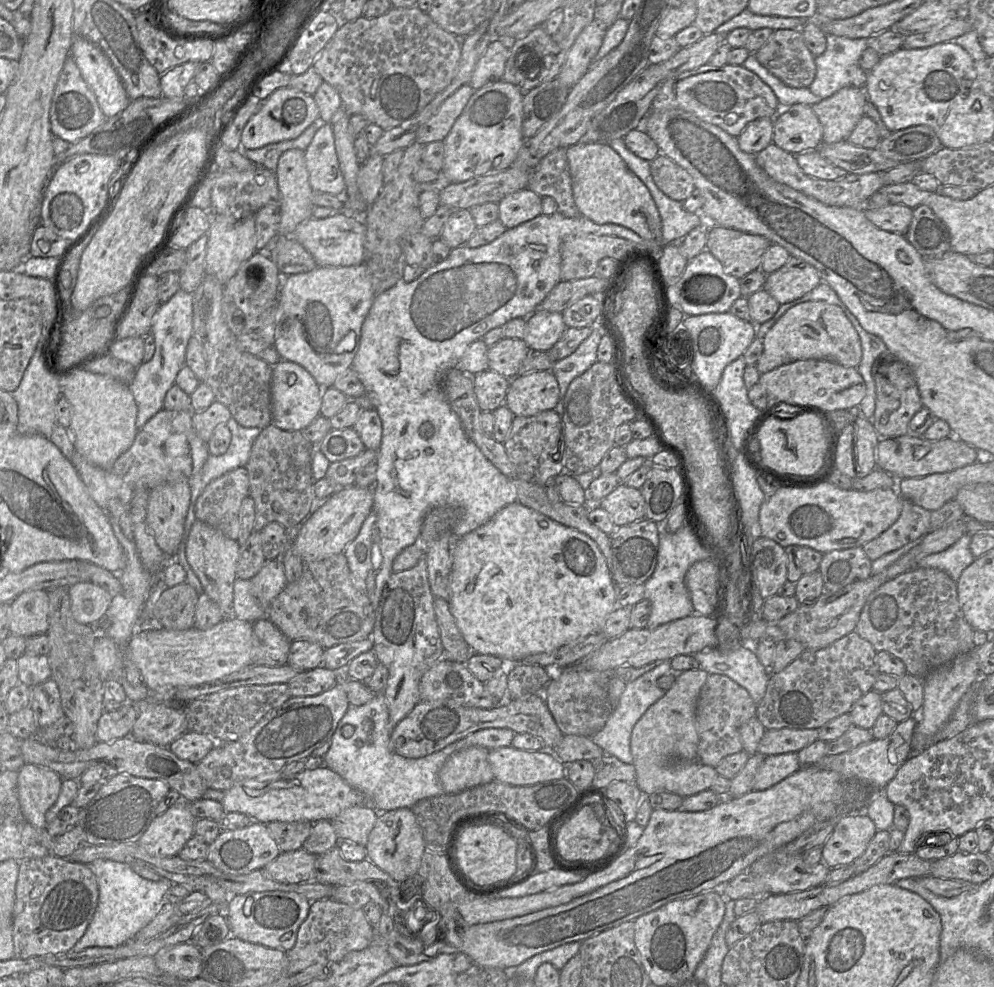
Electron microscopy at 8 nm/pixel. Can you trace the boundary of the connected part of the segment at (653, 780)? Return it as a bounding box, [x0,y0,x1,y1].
[630,669,717,797]

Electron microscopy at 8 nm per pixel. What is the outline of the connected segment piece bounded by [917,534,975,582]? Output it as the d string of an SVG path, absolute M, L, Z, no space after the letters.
M964 534L945 550L924 557L917 567L941 570L957 582L961 573L975 560L970 551L972 535Z

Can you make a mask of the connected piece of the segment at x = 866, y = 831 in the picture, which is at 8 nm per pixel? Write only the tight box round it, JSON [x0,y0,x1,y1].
[821,812,876,869]

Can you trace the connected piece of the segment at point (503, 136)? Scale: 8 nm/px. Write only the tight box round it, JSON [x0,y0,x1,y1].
[442,80,523,184]

